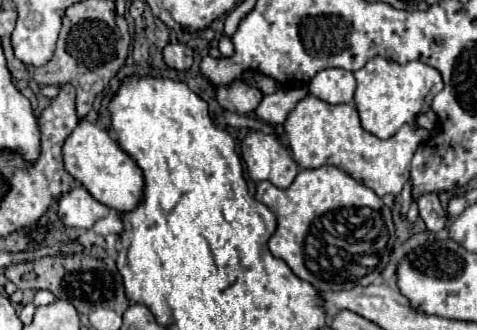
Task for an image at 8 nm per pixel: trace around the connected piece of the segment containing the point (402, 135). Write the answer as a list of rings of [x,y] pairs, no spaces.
[[[307,94],[295,104],[283,122],[283,128],[297,164],[303,168],[319,168],[325,164],[335,166],[371,188],[377,196],[397,196],[401,192],[403,184],[409,180],[411,158],[427,136],[427,132],[419,126],[403,126],[389,140],[381,140],[361,128],[359,114],[353,104],[333,106],[315,98],[313,94]]]

